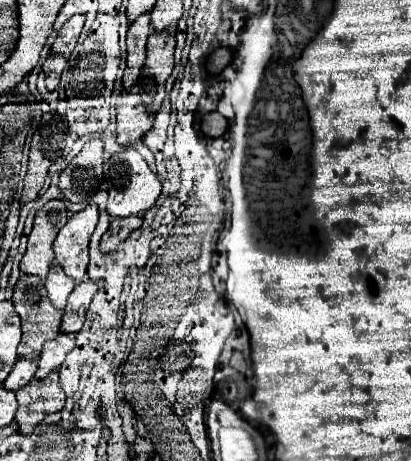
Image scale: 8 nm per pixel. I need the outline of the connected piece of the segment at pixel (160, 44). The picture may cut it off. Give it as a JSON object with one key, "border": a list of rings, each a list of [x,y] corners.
{"border":[[[175,28],[167,32],[153,32],[147,40],[147,60],[137,82],[137,92],[143,98],[145,108],[155,114],[165,98],[165,80],[173,70],[175,52]]]}

